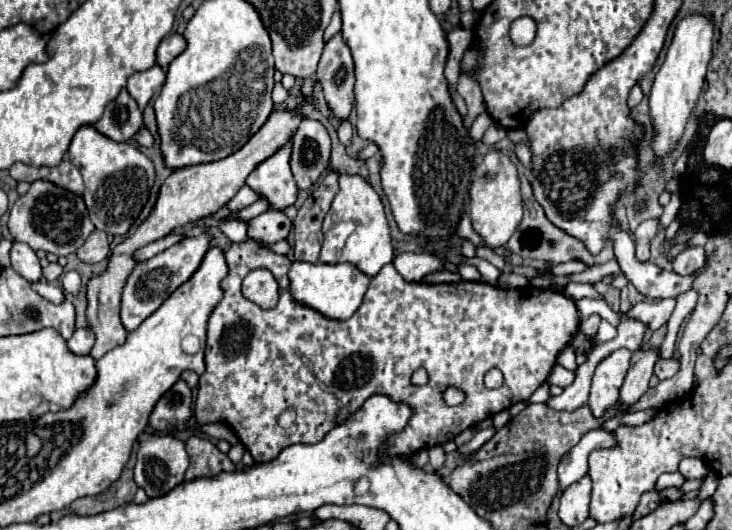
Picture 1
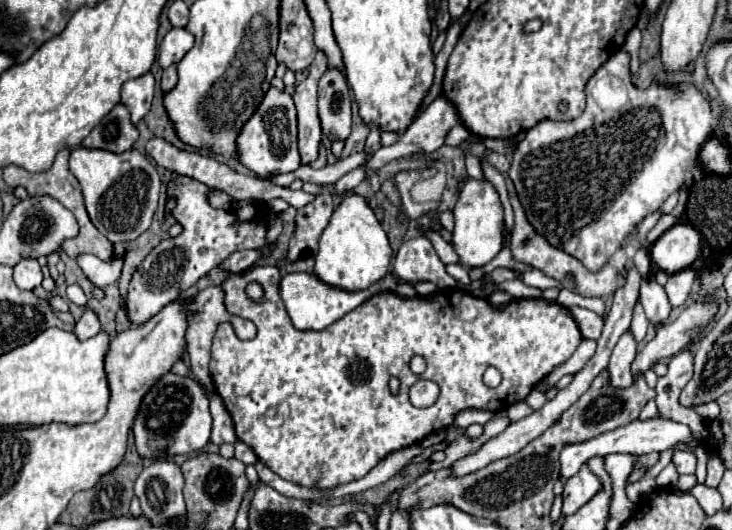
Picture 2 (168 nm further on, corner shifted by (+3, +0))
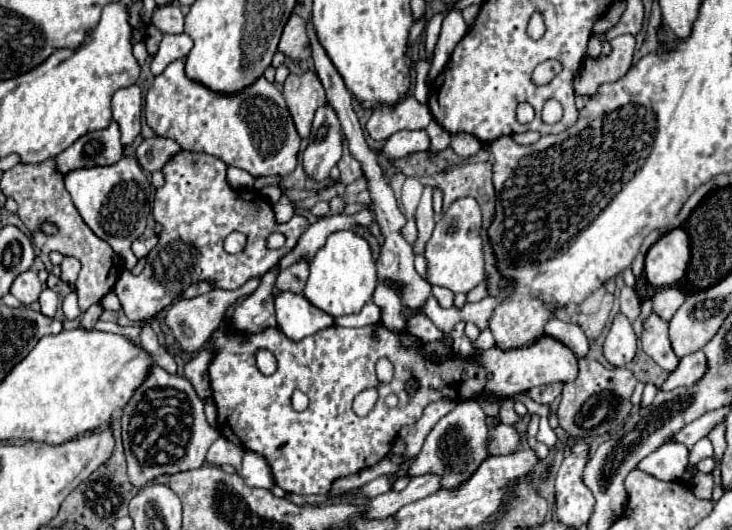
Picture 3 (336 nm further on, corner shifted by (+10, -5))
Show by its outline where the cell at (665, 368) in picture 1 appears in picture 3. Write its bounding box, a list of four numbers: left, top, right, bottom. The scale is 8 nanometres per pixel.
[661,352,705,392]

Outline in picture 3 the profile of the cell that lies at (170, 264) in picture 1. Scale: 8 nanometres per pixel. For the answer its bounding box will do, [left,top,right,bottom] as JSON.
[117,152,309,322]

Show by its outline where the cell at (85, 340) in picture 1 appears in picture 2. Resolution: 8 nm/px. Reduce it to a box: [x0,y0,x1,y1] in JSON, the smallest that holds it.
[74,309,100,339]

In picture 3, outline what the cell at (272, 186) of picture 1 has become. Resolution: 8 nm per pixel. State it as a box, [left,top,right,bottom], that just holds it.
[145,58,299,176]

